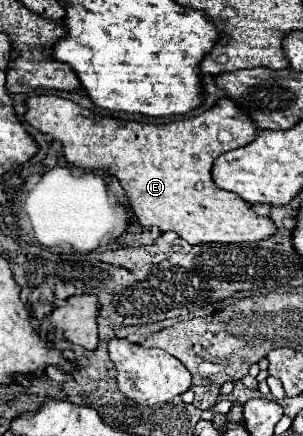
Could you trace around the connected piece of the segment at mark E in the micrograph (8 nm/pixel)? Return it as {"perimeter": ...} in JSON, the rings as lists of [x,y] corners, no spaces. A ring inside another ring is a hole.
{"perimeter":[[[40,94],[40,96],[30,96],[26,100],[24,120],[36,130],[40,130],[42,134],[50,134],[54,140],[58,140],[64,146],[64,156],[72,166],[86,168],[86,170],[106,170],[112,176],[116,176],[128,194],[128,202],[134,216],[146,228],[158,226],[162,232],[172,230],[190,244],[256,242],[276,232],[274,222],[270,218],[254,214],[240,196],[220,190],[212,182],[210,168],[214,160],[222,152],[252,142],[258,132],[254,122],[242,110],[238,110],[238,106],[228,98],[220,98],[212,108],[192,118],[184,118],[170,124],[146,124],[134,120],[118,120],[110,116],[97,115],[95,118],[95,114],[93,116],[88,114],[88,110],[74,104],[72,100],[64,100],[52,94]]]}

